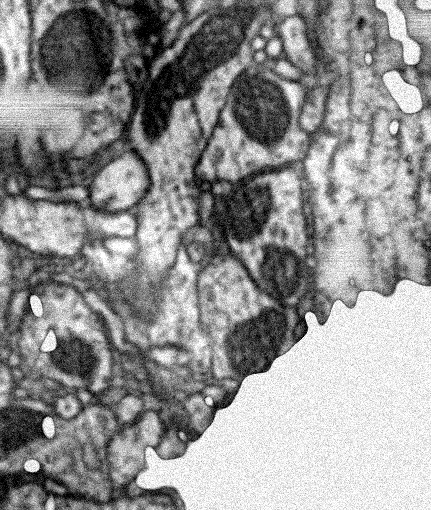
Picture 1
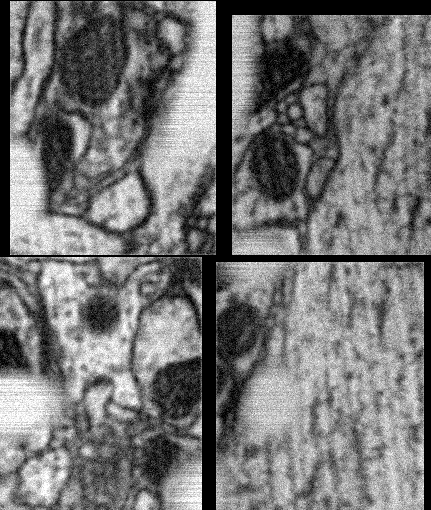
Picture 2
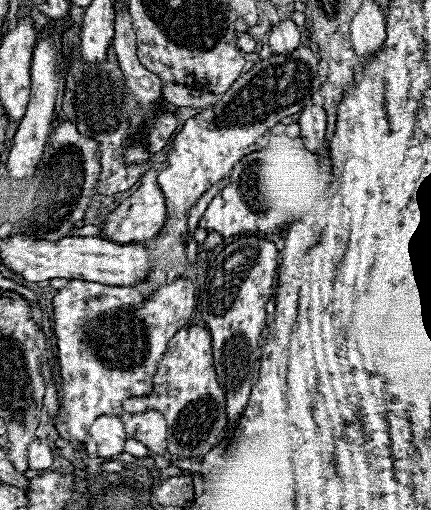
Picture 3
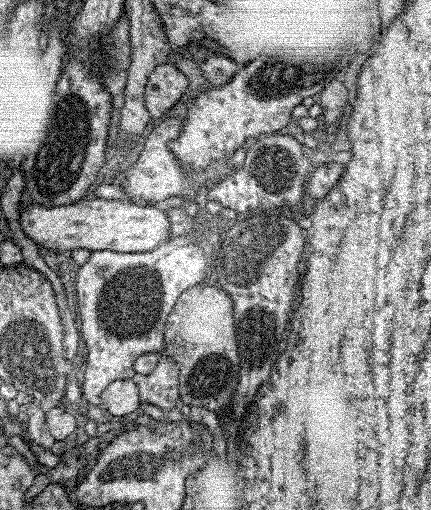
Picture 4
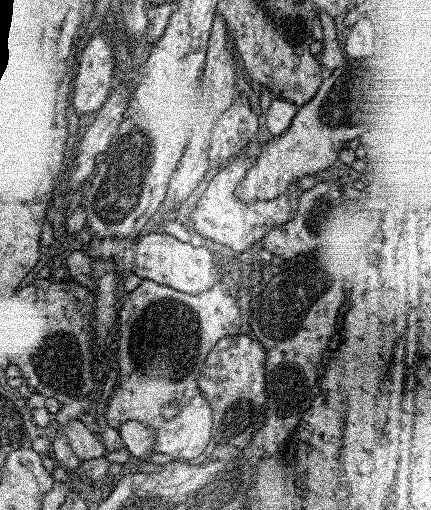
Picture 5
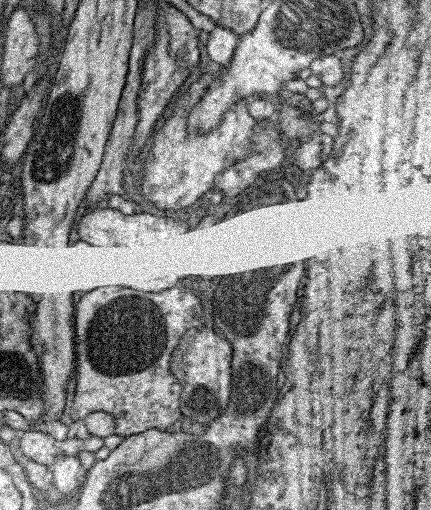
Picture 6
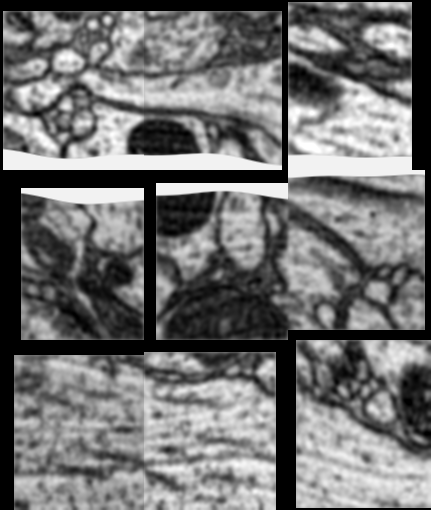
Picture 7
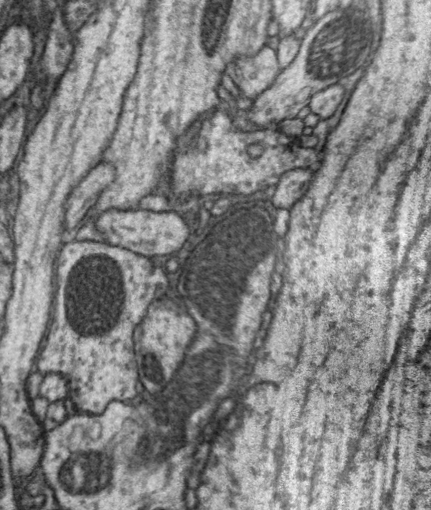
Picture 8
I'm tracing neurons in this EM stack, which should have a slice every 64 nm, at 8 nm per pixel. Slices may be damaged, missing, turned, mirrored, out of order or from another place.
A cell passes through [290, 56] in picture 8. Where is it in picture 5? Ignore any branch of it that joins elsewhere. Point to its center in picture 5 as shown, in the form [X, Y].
[333, 56]

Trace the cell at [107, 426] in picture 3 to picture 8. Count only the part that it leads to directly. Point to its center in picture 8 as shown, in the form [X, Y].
[51, 387]

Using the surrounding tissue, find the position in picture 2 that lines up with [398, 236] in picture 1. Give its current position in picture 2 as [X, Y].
[355, 318]

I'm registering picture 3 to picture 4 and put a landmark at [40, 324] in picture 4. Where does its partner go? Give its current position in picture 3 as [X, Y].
[13, 338]

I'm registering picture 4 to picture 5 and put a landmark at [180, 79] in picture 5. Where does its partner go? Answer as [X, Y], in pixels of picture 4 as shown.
[102, 43]

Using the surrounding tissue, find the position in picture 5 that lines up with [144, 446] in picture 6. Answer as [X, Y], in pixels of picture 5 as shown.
[175, 473]

